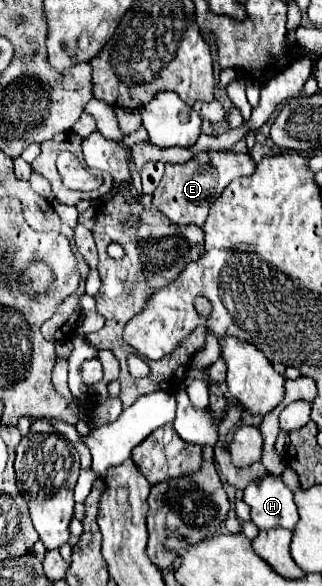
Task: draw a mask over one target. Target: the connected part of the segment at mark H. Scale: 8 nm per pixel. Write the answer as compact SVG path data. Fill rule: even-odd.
M263 475L251 481L243 491L243 501L251 507L251 521L267 531L275 527L293 529L299 521L291 489L283 485L281 475Z

